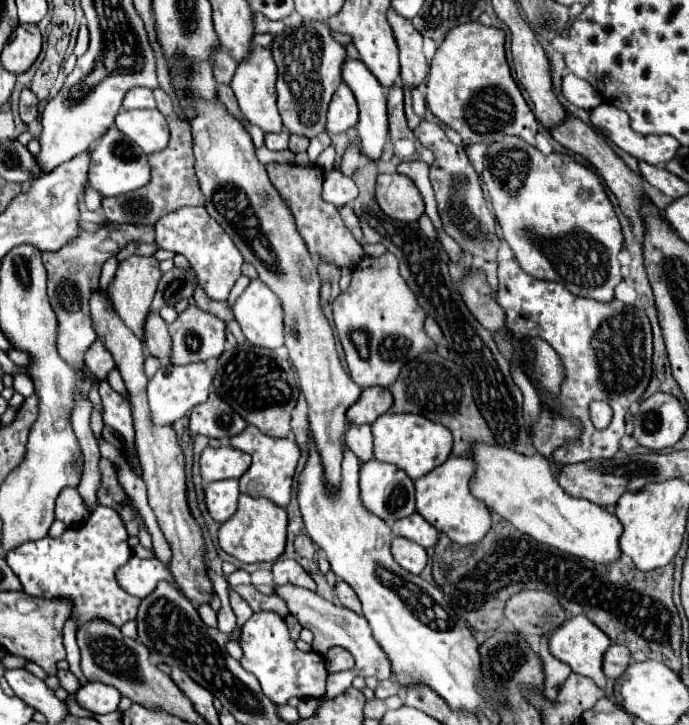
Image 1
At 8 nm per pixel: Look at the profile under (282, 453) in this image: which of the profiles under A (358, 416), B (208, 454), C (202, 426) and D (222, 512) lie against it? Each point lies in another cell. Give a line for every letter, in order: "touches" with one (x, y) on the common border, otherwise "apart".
A: apart
B: touches (246, 453)
C: touches (238, 433)
D: touches (238, 486)

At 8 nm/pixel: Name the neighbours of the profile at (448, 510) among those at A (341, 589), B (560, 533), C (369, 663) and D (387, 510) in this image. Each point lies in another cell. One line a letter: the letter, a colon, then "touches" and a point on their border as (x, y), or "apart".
A: apart
B: touches (471, 487)
C: apart
D: touches (414, 495)

